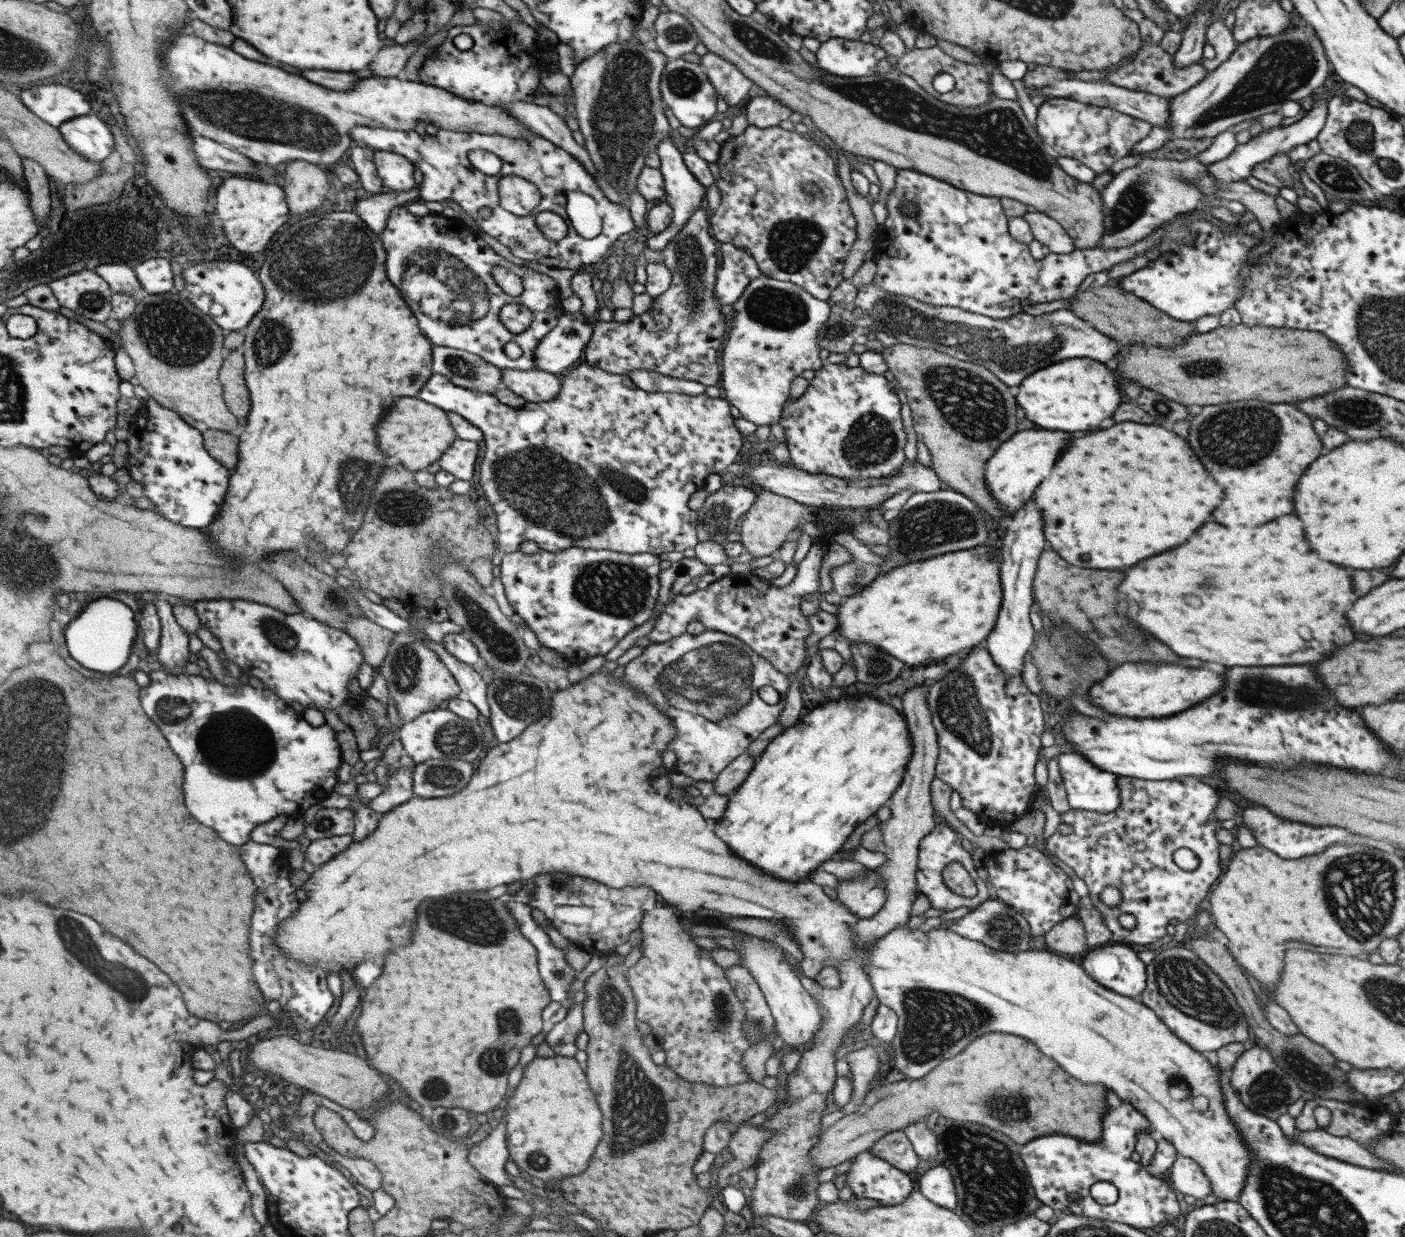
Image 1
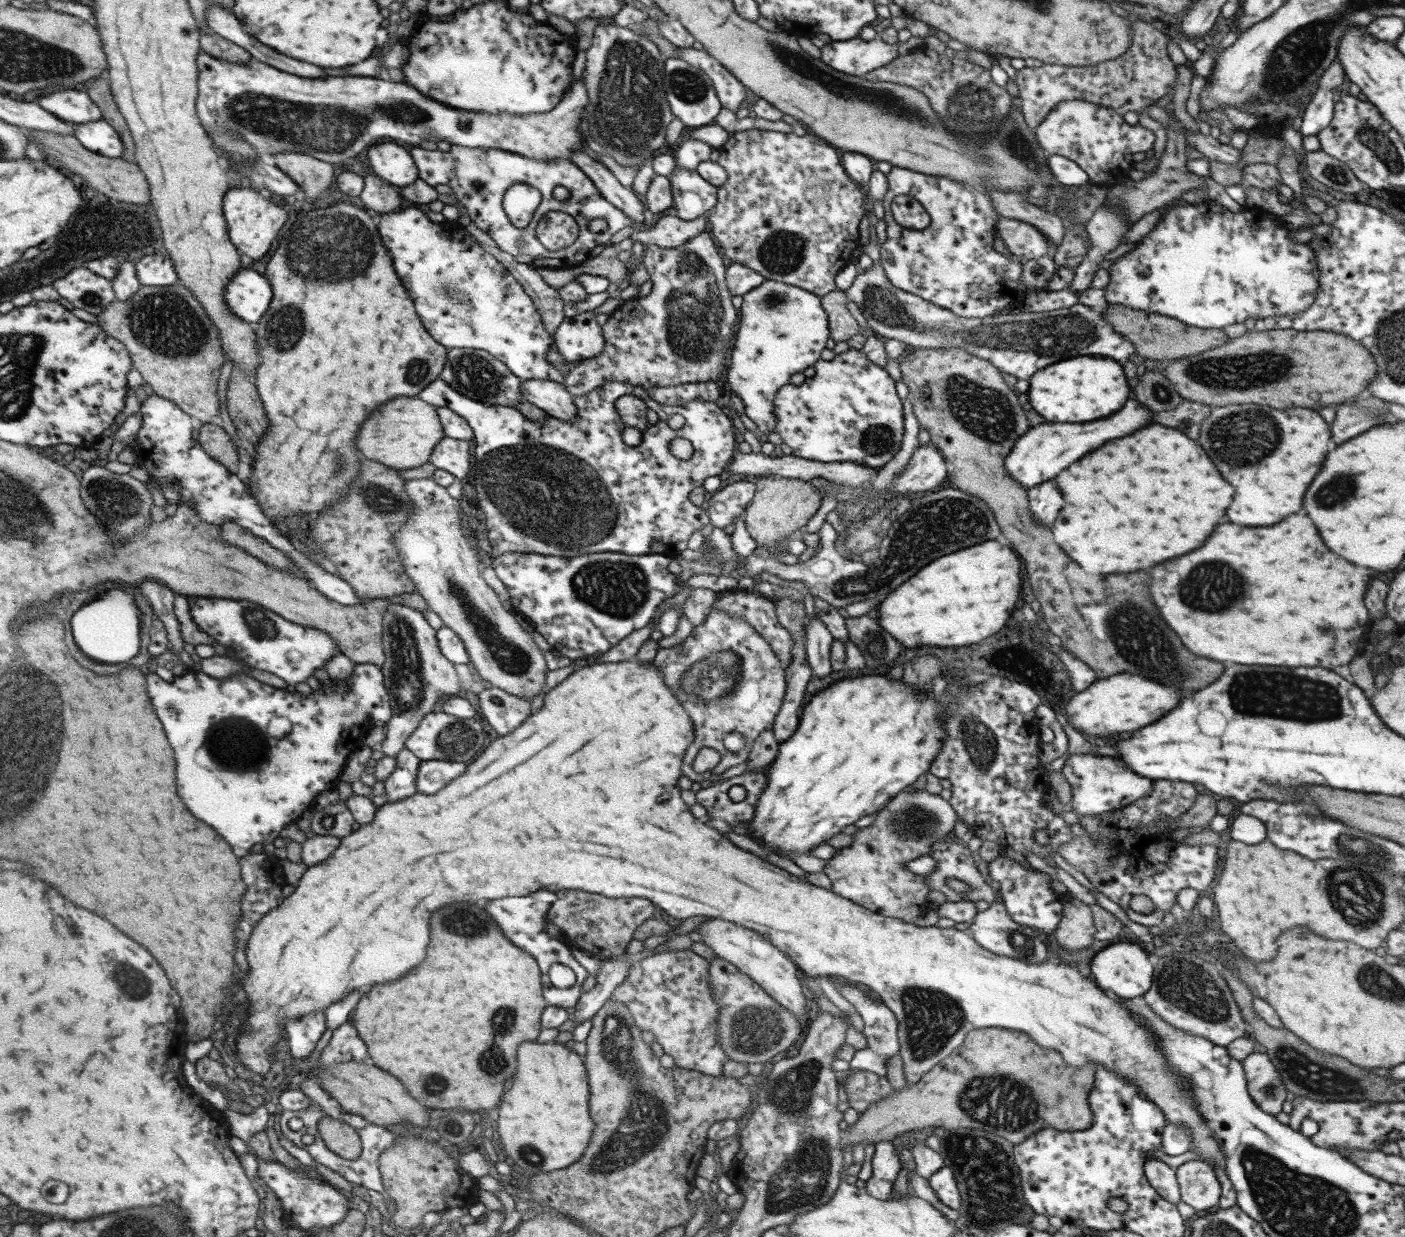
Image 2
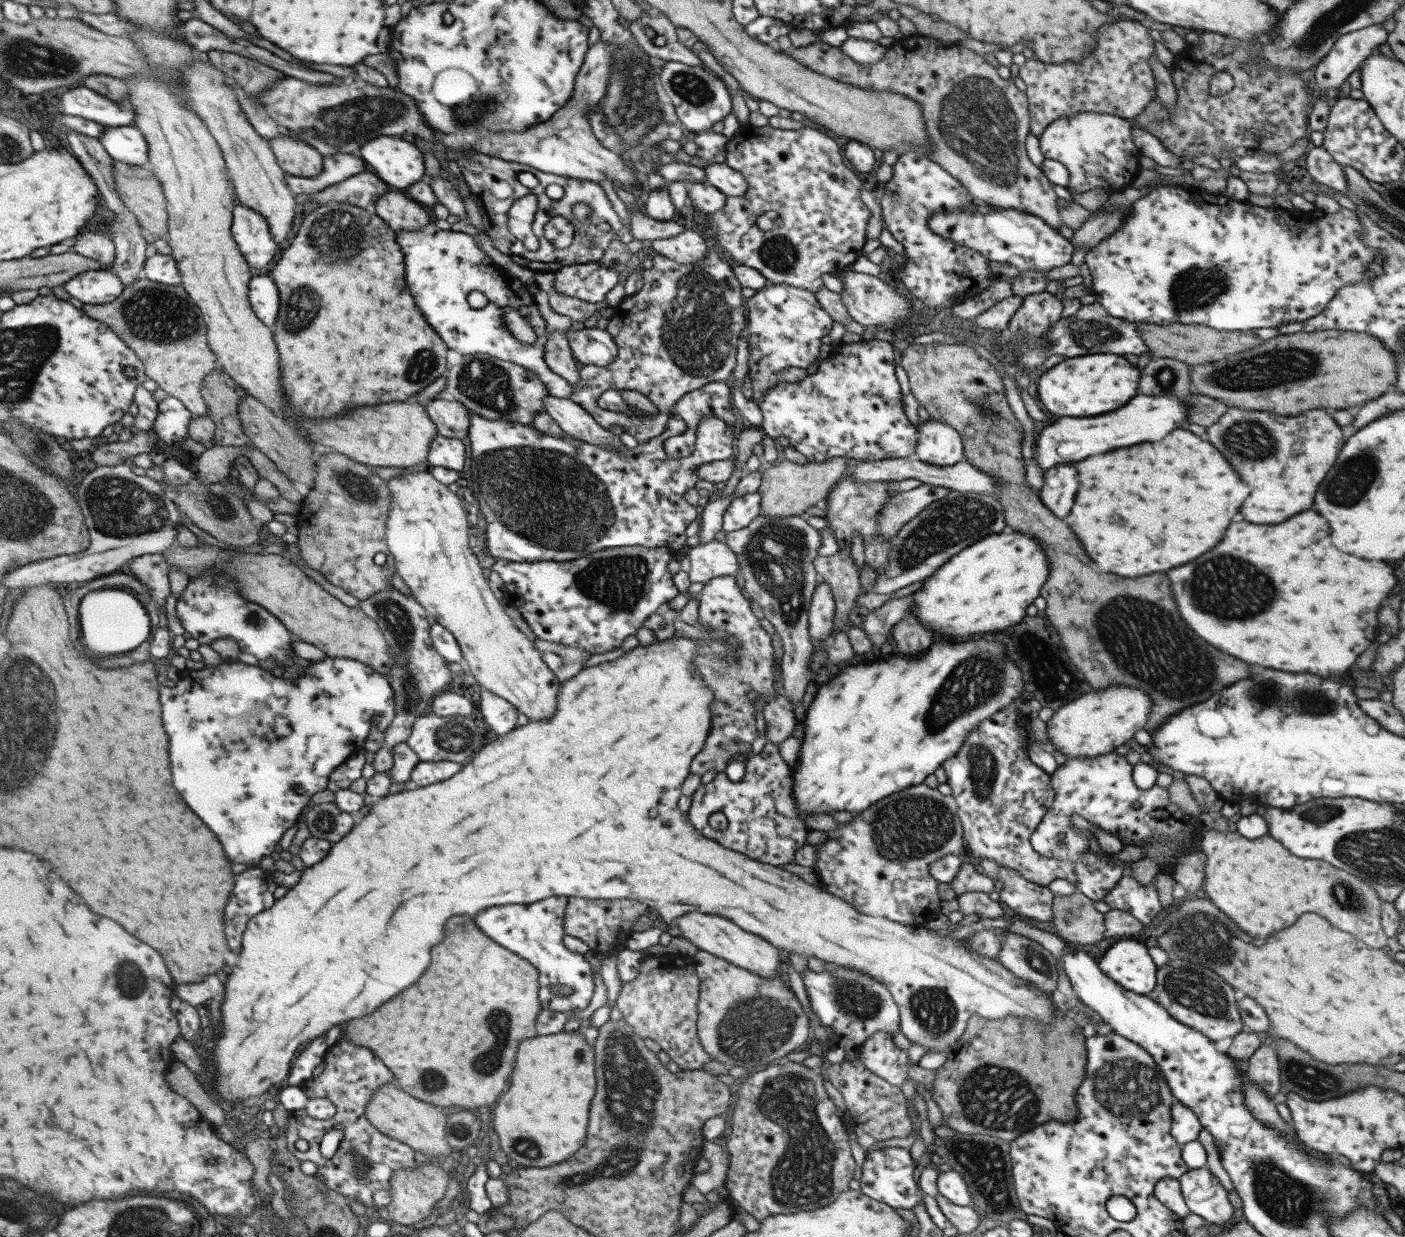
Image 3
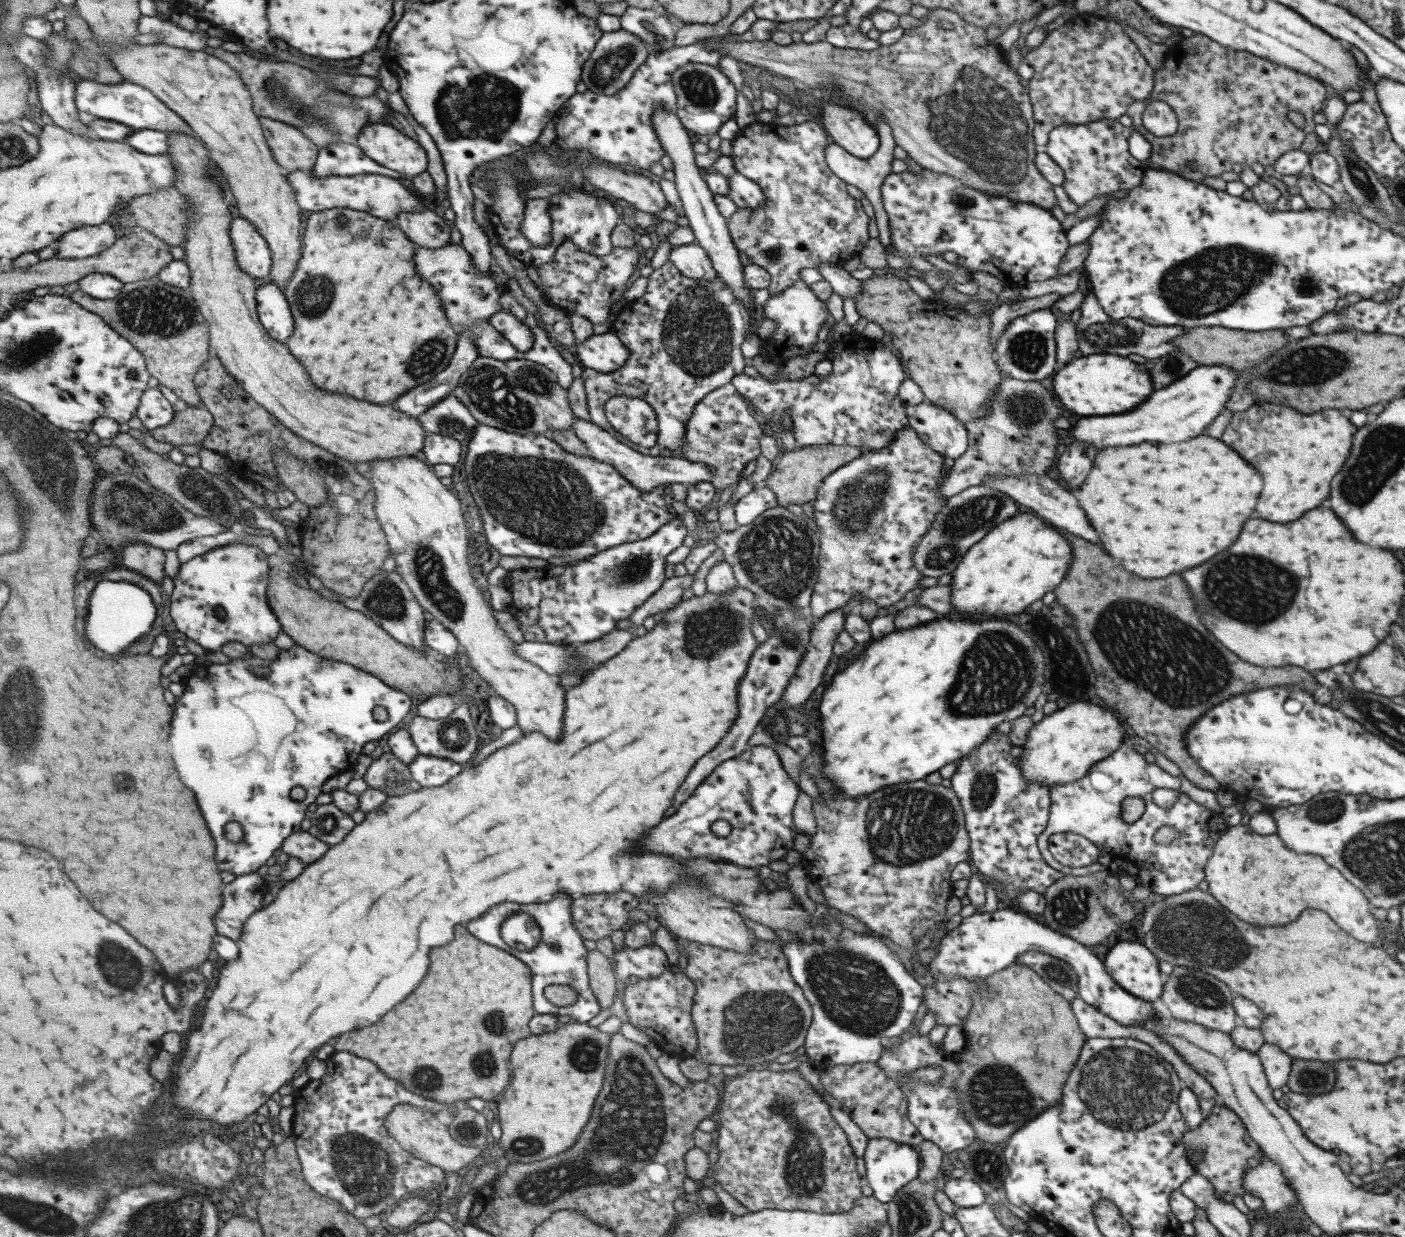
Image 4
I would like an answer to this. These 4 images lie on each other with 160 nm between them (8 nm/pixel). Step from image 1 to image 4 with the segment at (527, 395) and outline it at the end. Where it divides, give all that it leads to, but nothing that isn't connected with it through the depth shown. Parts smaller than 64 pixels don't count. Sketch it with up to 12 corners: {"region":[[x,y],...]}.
{"region":[[573,416],[588,456],[612,466],[637,490],[710,482],[711,466],[635,453]]}

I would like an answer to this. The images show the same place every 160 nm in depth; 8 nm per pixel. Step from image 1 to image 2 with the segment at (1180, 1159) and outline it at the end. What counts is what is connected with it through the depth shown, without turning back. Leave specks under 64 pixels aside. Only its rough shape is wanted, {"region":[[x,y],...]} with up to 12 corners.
{"region":[[1205,1161],[1174,1171],[1180,1200],[1196,1212],[1217,1206],[1219,1182]]}

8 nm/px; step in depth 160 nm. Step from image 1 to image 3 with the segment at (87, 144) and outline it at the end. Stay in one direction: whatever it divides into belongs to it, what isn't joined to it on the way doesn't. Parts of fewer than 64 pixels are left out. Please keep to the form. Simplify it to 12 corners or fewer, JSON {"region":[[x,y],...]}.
{"region":[[107,126],[114,160],[145,166],[150,142],[138,126]]}

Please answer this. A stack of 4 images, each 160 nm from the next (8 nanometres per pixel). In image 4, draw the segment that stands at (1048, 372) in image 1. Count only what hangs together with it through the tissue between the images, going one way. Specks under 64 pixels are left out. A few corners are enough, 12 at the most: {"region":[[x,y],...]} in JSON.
{"region":[[1105,353],[1058,366],[1059,402],[1079,416],[1129,412],[1153,390],[1141,364]]}

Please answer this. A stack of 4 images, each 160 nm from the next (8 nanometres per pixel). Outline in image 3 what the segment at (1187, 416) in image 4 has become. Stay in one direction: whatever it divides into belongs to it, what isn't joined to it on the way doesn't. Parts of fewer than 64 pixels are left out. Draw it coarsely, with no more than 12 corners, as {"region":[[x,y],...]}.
{"region":[[1137,394],[1095,418],[1037,430],[1044,472],[1059,462],[1163,440],[1187,422],[1177,396]]}

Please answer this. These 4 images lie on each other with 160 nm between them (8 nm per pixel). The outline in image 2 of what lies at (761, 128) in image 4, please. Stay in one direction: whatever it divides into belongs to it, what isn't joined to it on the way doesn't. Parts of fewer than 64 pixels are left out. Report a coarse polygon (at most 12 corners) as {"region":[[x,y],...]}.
{"region":[[732,132],[709,230],[811,291],[858,248],[863,194],[815,135]]}

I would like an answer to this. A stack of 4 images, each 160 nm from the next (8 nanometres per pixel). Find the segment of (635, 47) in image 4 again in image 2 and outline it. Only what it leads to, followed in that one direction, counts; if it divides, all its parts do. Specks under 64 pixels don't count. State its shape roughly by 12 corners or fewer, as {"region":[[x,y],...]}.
{"region":[[202,51],[198,114],[259,154],[350,163],[377,138],[581,150],[577,79],[549,111],[451,108],[405,82],[301,78]]}

